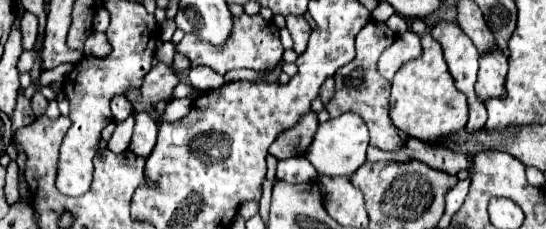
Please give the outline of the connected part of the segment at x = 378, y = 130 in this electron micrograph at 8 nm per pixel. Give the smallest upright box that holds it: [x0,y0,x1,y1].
[326,20,406,152]

